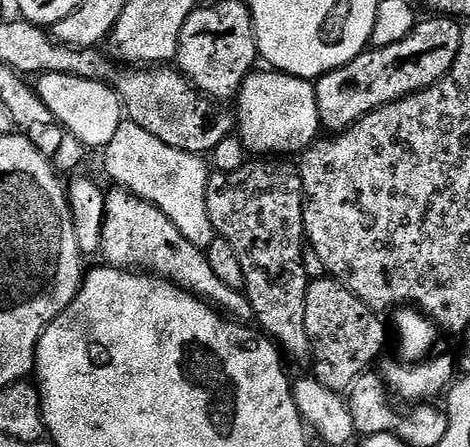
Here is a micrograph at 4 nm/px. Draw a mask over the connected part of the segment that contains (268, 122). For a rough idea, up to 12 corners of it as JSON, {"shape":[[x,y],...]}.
{"shape":[[253,70],[237,93],[255,156],[307,151],[322,127],[314,83]]}

